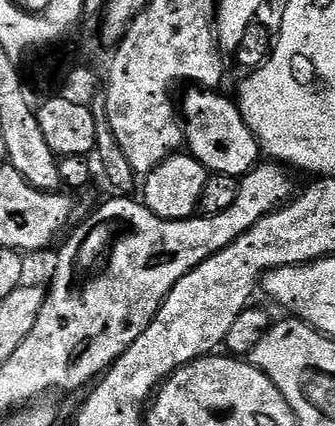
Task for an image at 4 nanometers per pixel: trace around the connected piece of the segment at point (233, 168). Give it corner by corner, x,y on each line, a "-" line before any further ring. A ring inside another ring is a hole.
188,88
182,98
186,150
212,174
243,178
262,162
262,147
242,116
239,105
212,88

